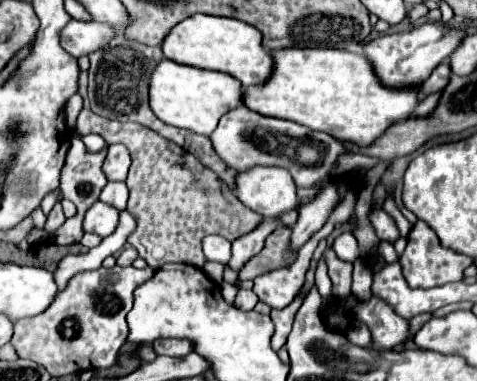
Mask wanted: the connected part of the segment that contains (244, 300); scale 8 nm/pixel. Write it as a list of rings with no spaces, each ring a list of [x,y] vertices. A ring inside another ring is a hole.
[[[240,289],[238,295],[236,295],[236,299],[234,299],[234,305],[236,305],[238,309],[242,309],[242,311],[254,309],[256,303],[258,303],[258,297],[256,297],[256,293],[250,291],[250,289]]]

